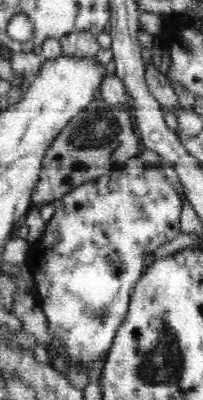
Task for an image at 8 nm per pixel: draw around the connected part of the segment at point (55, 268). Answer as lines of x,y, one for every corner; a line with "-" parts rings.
136,157
106,175
75,187
53,204
54,214
46,223
44,233
29,243
24,264
34,280
38,304
52,333
49,349
64,349
64,357
83,369
103,359
110,349
127,314
132,288
143,273
146,258
160,245
178,237
182,199
166,178
162,166

